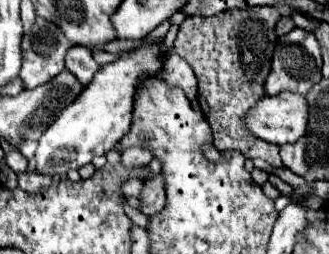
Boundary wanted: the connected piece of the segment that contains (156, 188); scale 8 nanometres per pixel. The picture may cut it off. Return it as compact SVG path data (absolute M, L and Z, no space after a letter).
M156 175L154 179L146 181L144 187L142 187L142 193L140 193L140 211L150 217L150 215L154 215L154 213L164 209L164 201L166 201L164 185L162 185L160 175Z

